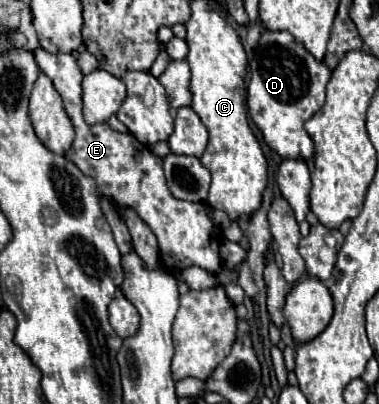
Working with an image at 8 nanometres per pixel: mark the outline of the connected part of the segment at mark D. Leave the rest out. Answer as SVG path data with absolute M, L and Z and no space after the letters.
M263 31L259 39L259 47L255 53L255 61L249 62L250 79L247 85L247 109L255 125L263 131L263 137L271 149L275 149L281 157L291 157L291 159L309 159L313 155L313 141L303 129L305 121L315 115L323 103L325 103L325 87L331 79L331 69L315 59L303 43L297 43L293 35L285 31Z

